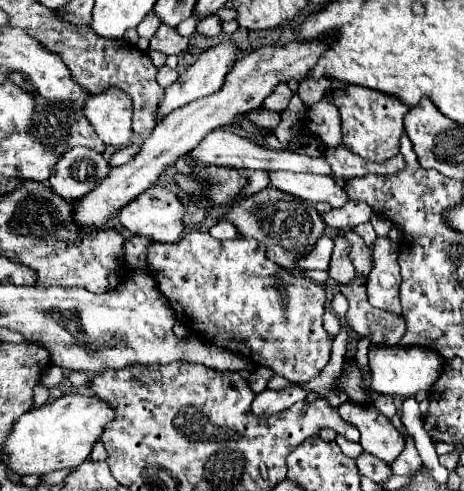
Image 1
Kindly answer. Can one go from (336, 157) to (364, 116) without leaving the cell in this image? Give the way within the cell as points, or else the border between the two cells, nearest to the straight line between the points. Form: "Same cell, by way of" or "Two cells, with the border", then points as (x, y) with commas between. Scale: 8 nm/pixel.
Two cells, with the border (342, 143), (345, 147), (352, 150), (354, 154), (358, 154), (358, 156), (372, 162), (388, 161), (390, 158), (396, 157), (400, 152)

